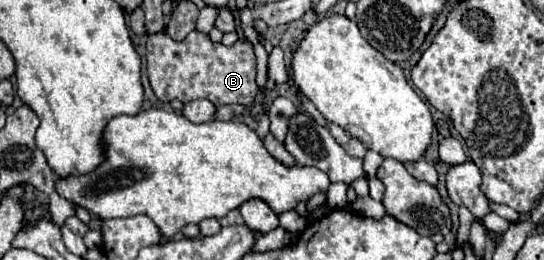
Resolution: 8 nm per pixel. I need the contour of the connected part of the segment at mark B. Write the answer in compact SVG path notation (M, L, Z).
M191 31L183 41L173 41L167 33L153 33L147 39L147 73L153 93L159 101L179 99L189 103L193 99L209 99L213 105L241 103L251 107L257 97L255 85L255 51L251 41L239 39L231 47L213 43L207 33Z

